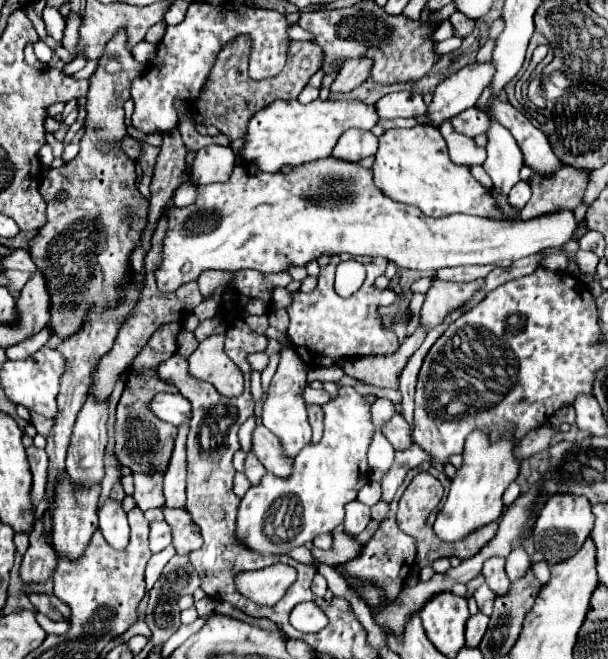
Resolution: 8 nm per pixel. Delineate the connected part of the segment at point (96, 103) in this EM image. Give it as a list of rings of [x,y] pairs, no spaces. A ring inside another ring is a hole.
[[[119,31],[107,43],[105,53],[89,79],[85,135],[81,139],[79,155],[57,169],[49,169],[41,181],[41,195],[47,201],[47,223],[31,241],[29,253],[33,263],[41,267],[41,271],[45,271],[45,277],[49,277],[49,295],[53,295],[53,315],[49,325],[53,329],[53,335],[57,335],[59,339],[61,335],[73,335],[73,331],[77,331],[89,307],[101,307],[101,303],[105,303],[105,295],[113,295],[113,287],[117,287],[117,283],[121,283],[121,275],[125,275],[125,259],[129,259],[129,251],[137,247],[141,231],[145,229],[149,201],[137,191],[135,161],[129,159],[121,149],[121,141],[127,135],[123,121],[123,103],[129,99],[131,81],[141,75],[143,69],[145,65],[137,63],[127,49],[125,31]],[[59,191],[67,193],[63,201],[59,199]]]

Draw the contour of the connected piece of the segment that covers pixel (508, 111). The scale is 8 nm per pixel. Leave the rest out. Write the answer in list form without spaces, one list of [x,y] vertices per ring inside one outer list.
[[[503,97],[497,99],[497,103],[487,103],[483,111],[487,107],[493,107],[493,117],[501,125],[505,125],[515,137],[517,145],[523,151],[523,163],[527,167],[531,167],[537,175],[543,175],[543,177],[553,175],[561,167],[561,161],[553,153],[545,133],[535,125],[531,125],[531,121],[519,109],[515,109]]]

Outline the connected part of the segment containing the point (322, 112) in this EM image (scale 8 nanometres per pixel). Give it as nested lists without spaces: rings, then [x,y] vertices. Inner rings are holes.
[[[315,99],[307,105],[299,101],[277,101],[261,109],[249,121],[247,145],[241,159],[255,165],[261,171],[277,173],[285,165],[303,165],[315,159],[329,157],[337,139],[351,127],[373,129],[379,121],[375,105],[367,105],[359,99]]]

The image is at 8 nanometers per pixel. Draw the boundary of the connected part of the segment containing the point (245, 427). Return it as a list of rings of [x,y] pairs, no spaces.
[[[251,416],[245,423],[243,423],[239,429],[238,437],[241,445],[241,449],[245,452],[251,449],[251,434],[256,427],[256,418]]]

